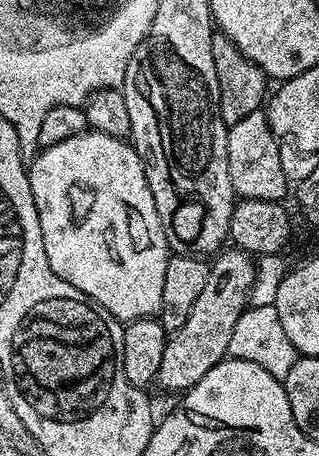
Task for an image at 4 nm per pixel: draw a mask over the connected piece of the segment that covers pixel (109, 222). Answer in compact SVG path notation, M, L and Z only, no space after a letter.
M87 129L81 135L67 137L67 141L59 141L59 145L40 148L28 164L27 170L31 193L35 197L35 209L39 213L39 225L43 233L43 249L47 253L49 268L59 277L63 277L63 281L67 281L67 285L75 285L75 289L79 289L79 293L87 293L89 299L94 299L96 303L103 305L103 309L107 309L107 313L120 319L122 324L131 323L134 319L147 319L156 316L161 310L163 276L167 274L167 261L171 252L159 217L159 209L155 209L155 197L151 197L151 189L147 185L143 161L132 142Z

